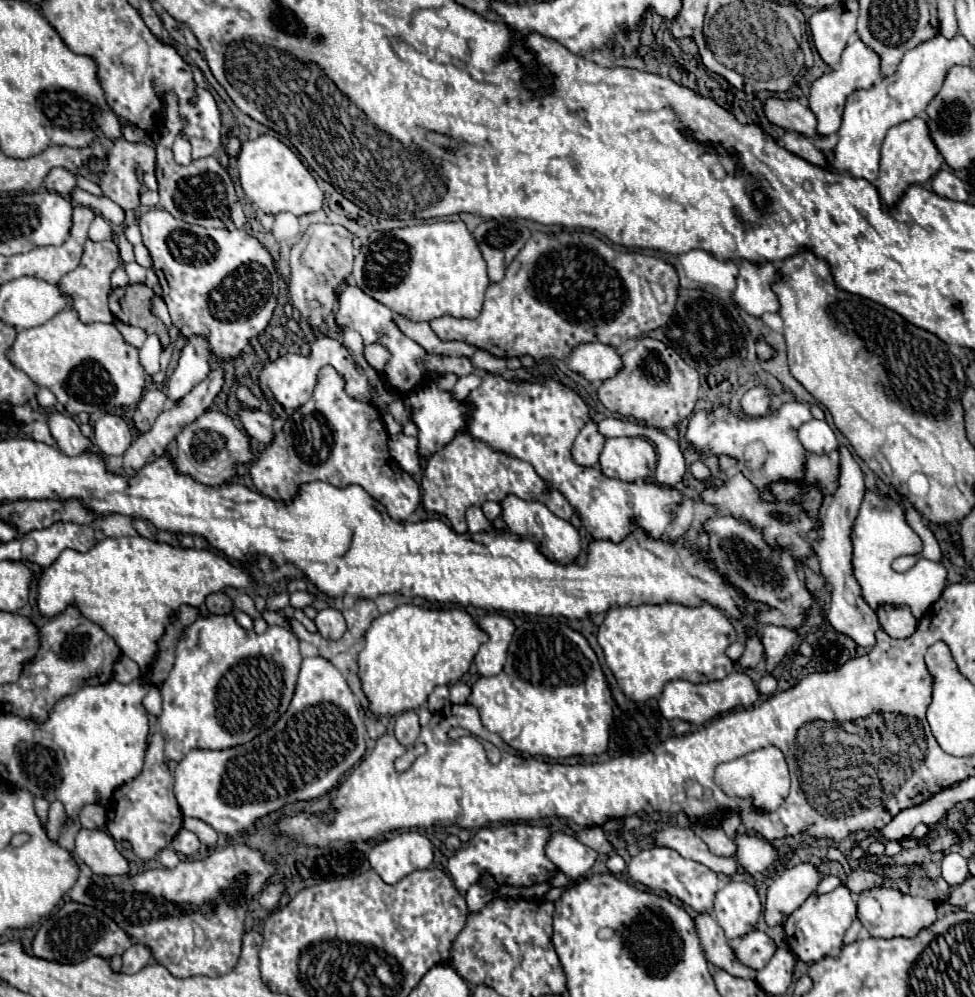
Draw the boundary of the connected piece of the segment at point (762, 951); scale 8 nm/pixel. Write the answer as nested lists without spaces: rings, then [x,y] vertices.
[[[753,929],[739,943],[735,943],[737,959],[757,971],[765,967],[765,963],[769,963],[769,959],[773,957],[773,951],[775,951],[773,939],[767,933],[757,929]]]

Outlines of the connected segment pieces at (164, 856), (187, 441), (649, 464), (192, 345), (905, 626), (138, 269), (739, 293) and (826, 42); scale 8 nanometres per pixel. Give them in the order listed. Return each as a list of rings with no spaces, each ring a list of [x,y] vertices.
[[[173,849],[161,851],[161,855],[157,855],[157,859],[159,859],[159,861],[163,863],[163,867],[167,867],[167,869],[177,867],[177,863],[179,863],[179,857],[177,857],[177,853],[175,853]]]
[[[205,411],[201,419],[183,427],[183,431],[177,435],[175,441],[178,451],[176,462],[178,471],[190,475],[195,481],[207,483],[209,487],[231,481],[237,473],[235,467],[247,465],[253,459],[253,453],[249,447],[249,435],[245,433],[245,429],[237,427],[235,421],[221,411]]]
[[[645,437],[607,439],[601,451],[601,471],[621,481],[643,481],[657,465],[655,447]]]
[[[185,337],[177,367],[167,383],[167,397],[171,401],[187,395],[211,371],[211,349],[205,337]]]
[[[879,607],[879,623],[893,639],[907,639],[917,629],[917,619],[909,607]]]
[[[135,261],[133,263],[127,263],[125,265],[125,271],[127,271],[131,283],[143,283],[145,281],[145,269],[141,265],[137,265]]]
[[[739,261],[739,273],[735,277],[735,291],[733,291],[733,301],[745,309],[749,315],[761,317],[767,311],[779,311],[779,301],[777,295],[771,291],[771,283],[777,279],[777,265],[773,263],[751,263],[751,261]]]
[[[819,9],[811,15],[809,27],[813,35],[813,43],[821,55],[821,59],[835,67],[841,59],[841,53],[855,33],[857,15],[851,11],[835,11],[835,9]]]

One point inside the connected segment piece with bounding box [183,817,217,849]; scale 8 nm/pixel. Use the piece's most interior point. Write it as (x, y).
(207, 835)

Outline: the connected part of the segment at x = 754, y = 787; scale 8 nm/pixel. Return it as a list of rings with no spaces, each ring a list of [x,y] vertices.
[[[765,747],[753,753],[747,753],[735,761],[721,763],[715,769],[715,783],[729,795],[729,797],[751,797],[753,805],[763,805],[769,811],[777,809],[785,797],[789,795],[789,767],[781,749]]]

